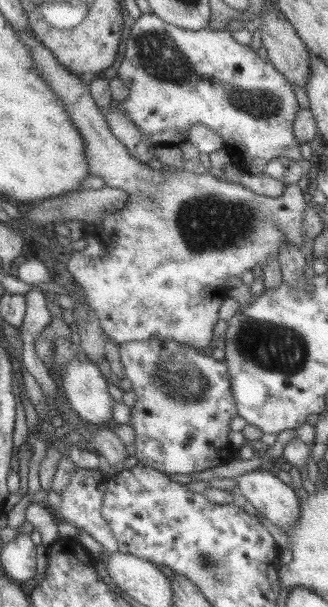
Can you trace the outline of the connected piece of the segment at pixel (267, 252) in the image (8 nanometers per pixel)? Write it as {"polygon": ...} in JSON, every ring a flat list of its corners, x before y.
{"polygon":[[17,30,17,32,21,40,25,43,25,46,30,50,39,74,50,84,50,89,55,91,55,94,61,99,61,102,64,102,64,109,67,111,67,116,71,118,71,122,77,127,84,142,84,155,86,156,90,174,102,178,105,185,113,188,121,188,121,190,124,190,126,194,128,194,125,204,119,209,119,214,131,214,131,216,104,216,103,224,101,224,101,228,105,228,103,234,109,234,109,236,103,236,103,238,113,240,113,242,107,242,107,244,115,244,115,246,109,246,109,248,107,248,107,246,89,246,89,243,87,243,83,250,74,251,66,263,67,270,72,276,72,280,74,280,76,284,79,284,80,288,84,291,84,302,90,307,94,316,99,319,101,331,103,331,105,337,108,337,111,341,116,343,117,346,133,341,151,341,151,338,153,338,153,341,157,341,157,338,159,338,159,341,163,341,163,338,167,338,167,340,175,341,181,345,186,345,187,347,191,347,191,349,197,350,210,346,213,336,213,327,217,324,217,320,219,320,217,309,221,301,228,296,227,290,225,289,226,281,241,280,243,272,247,272,247,270,251,270,251,268,257,268,257,266,259,266,259,268,262,269,267,264,267,260,276,258,277,253,282,249,284,244,290,244,291,246,301,248,304,241,302,220,304,217,304,210,310,205,310,202,304,199,296,183,284,185,284,191,280,196,269,197,263,194,253,193,234,178,228,180,222,178,217,179,208,172,196,174,185,171,184,169,180,171,162,171,161,169,150,168,144,162,139,162,139,160,133,158,133,156,128,153,125,146,109,132,109,127,107,123,105,123,105,118,101,114,102,112,92,99,90,88,81,83,79,77,75,74,71,74,71,72,52,55,52,52,48,48,45,48,38,39,35,39,35,35,33,35,31,31]]}

